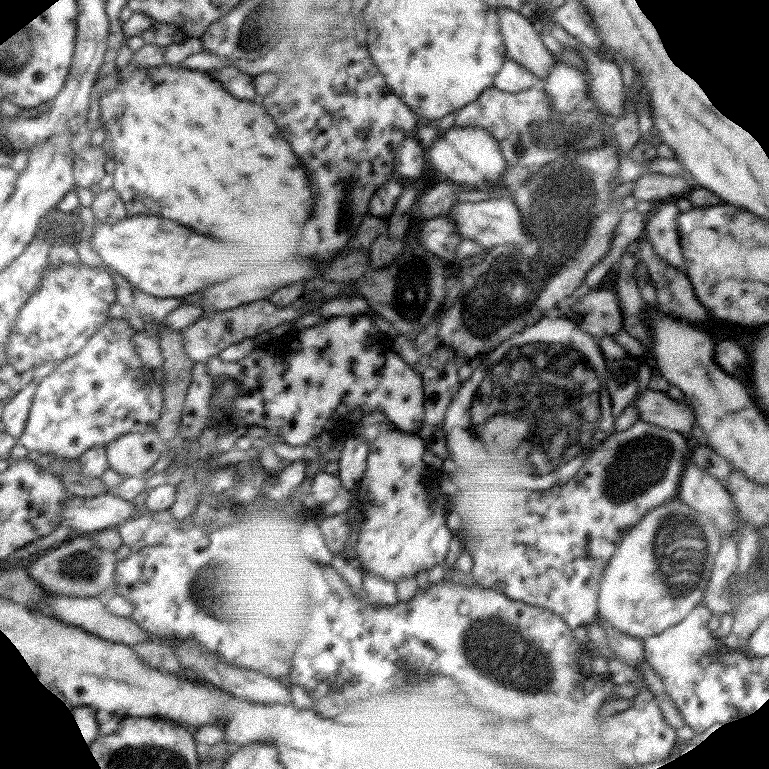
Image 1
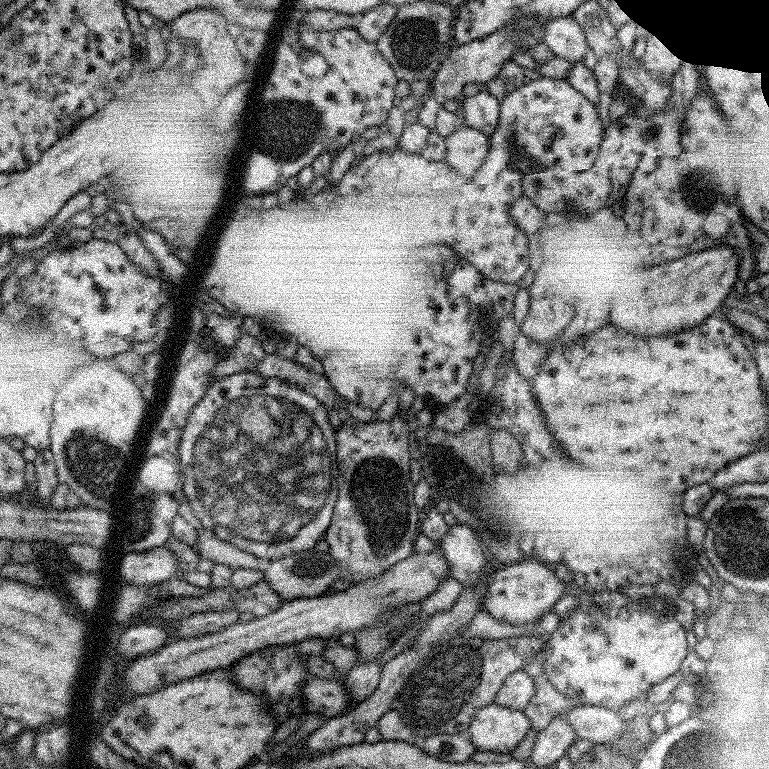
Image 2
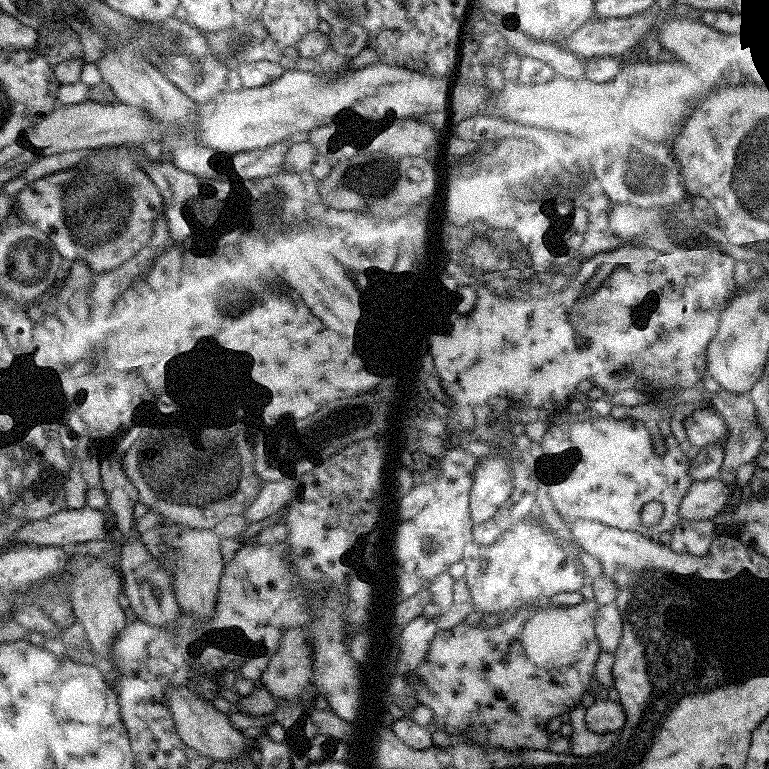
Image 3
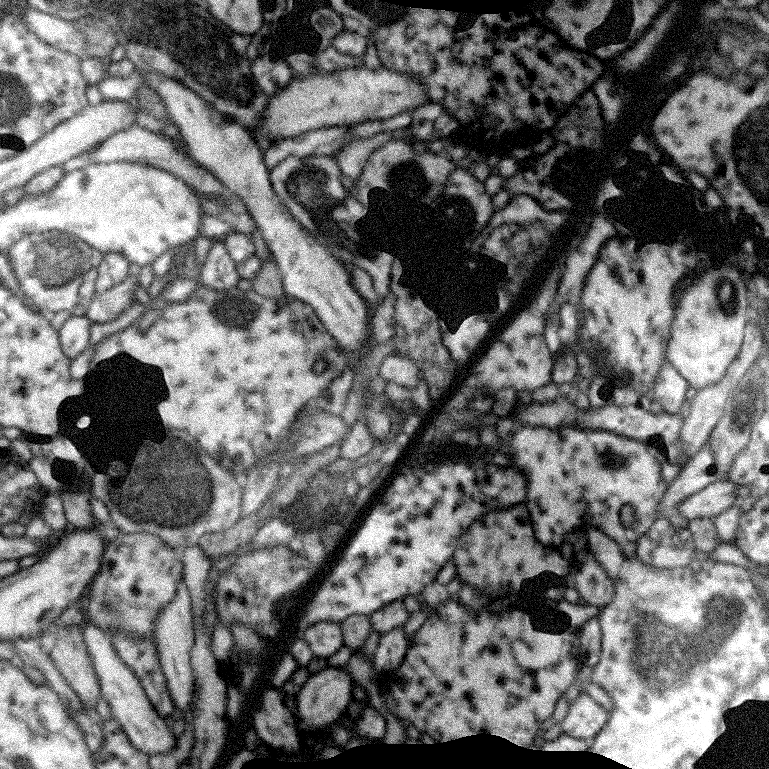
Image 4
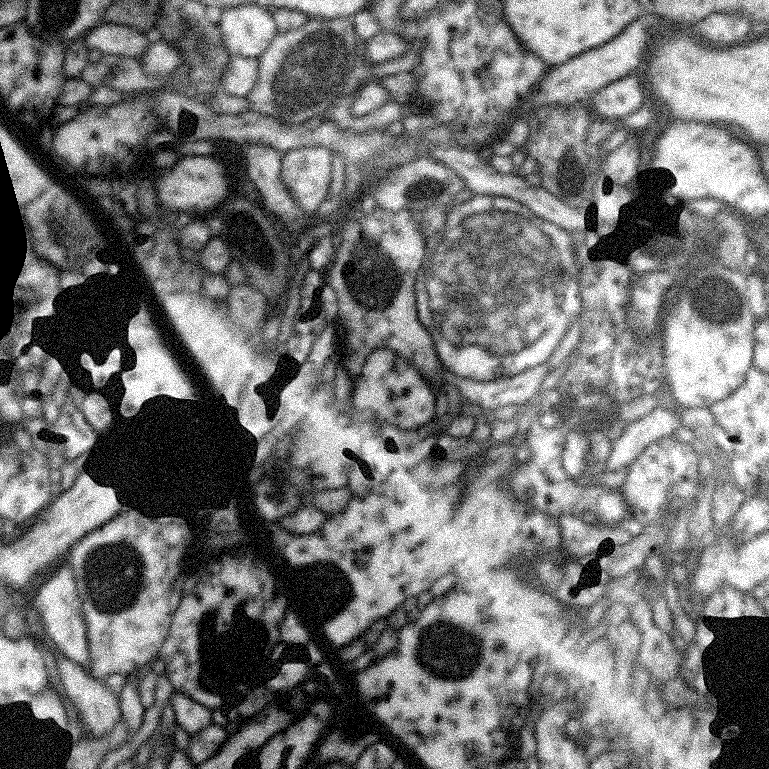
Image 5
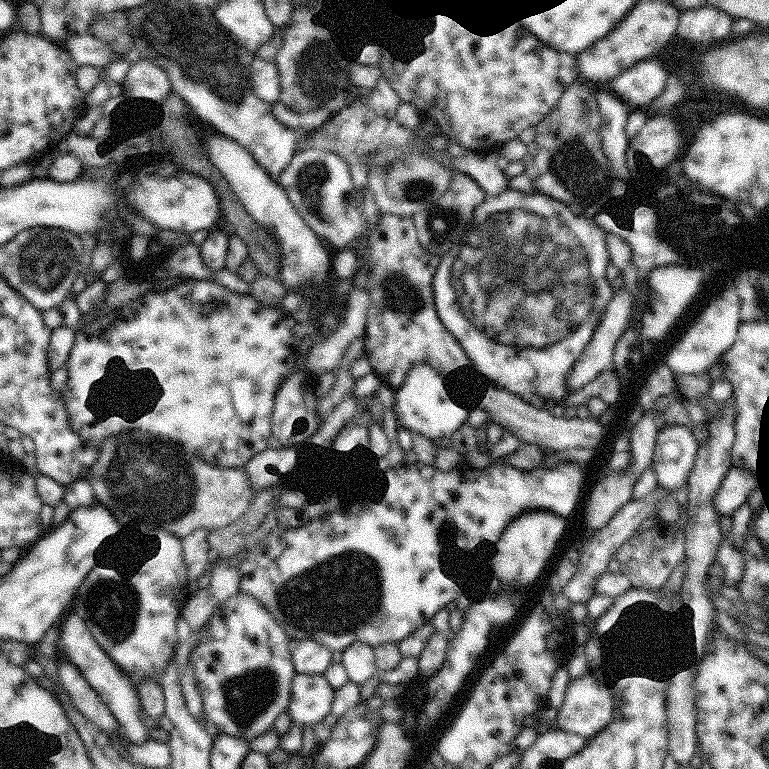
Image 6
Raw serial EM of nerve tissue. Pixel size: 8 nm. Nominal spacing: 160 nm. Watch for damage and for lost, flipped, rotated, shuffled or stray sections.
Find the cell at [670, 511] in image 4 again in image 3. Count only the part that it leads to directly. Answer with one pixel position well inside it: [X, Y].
[745, 439]

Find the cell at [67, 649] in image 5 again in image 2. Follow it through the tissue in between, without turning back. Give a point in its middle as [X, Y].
[765, 185]

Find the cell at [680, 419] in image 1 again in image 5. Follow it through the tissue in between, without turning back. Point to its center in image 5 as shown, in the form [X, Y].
[619, 167]

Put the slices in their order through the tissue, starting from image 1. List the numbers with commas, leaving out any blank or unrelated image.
1, 2, 5, 6, 4, 3

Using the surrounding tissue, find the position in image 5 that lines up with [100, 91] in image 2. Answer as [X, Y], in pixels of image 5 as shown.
[657, 682]

